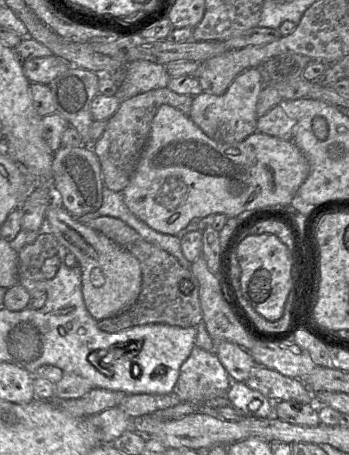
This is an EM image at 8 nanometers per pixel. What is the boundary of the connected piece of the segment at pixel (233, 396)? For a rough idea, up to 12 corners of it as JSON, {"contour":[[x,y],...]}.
{"contour":[[245,382],[226,396],[245,416],[269,418],[274,402]]}

